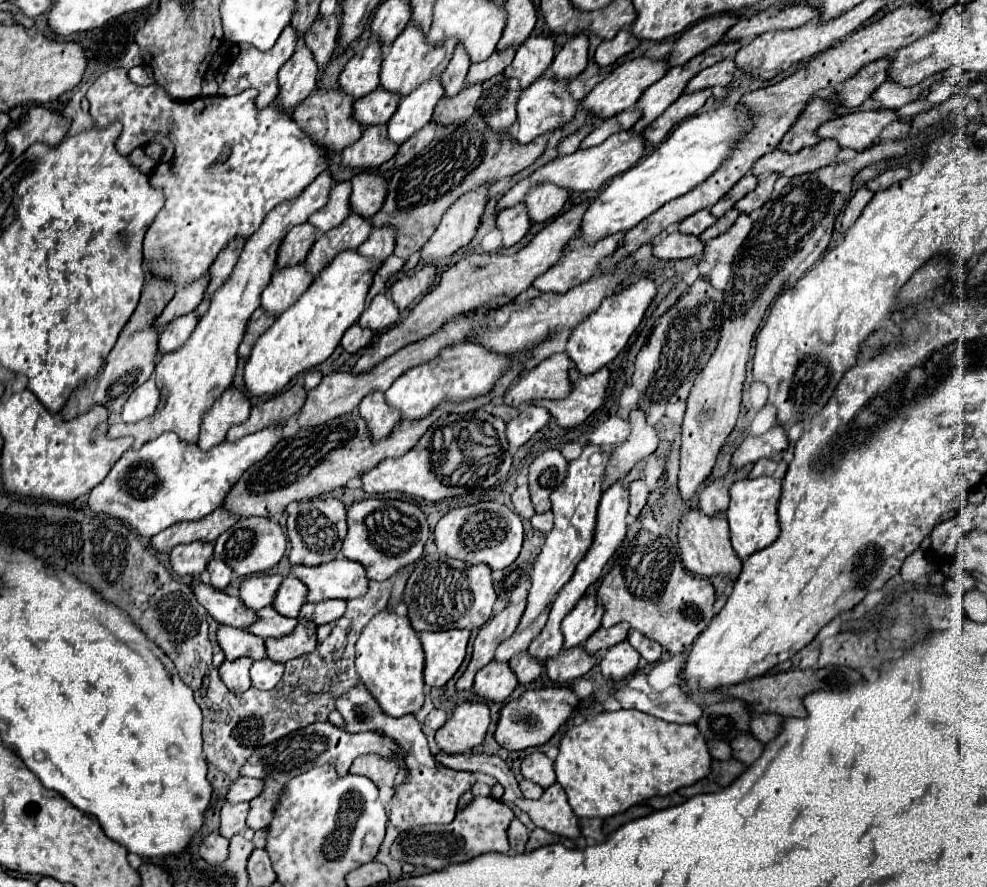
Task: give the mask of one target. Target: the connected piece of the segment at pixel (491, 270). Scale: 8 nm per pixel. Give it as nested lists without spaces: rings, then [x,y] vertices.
[[[590,200],[580,202],[580,204],[572,206],[568,212],[554,218],[546,228],[542,228],[536,234],[536,238],[528,246],[524,246],[514,256],[472,254],[472,256],[462,258],[454,266],[450,266],[440,276],[438,286],[434,286],[398,324],[394,324],[390,330],[382,332],[364,350],[364,354],[360,356],[356,366],[352,368],[352,374],[358,376],[358,374],[372,370],[376,364],[384,362],[386,358],[390,358],[400,348],[436,332],[446,320],[450,320],[456,314],[470,312],[470,310],[476,310],[478,306],[486,306],[486,304],[496,306],[496,304],[514,300],[522,290],[526,290],[534,282],[536,276],[544,274],[544,270],[548,270],[548,266],[554,266],[560,260],[560,254],[564,254],[564,246],[568,244],[568,240],[572,240],[572,236],[576,236],[580,232],[580,218],[584,216],[584,210],[588,206],[590,206]]]

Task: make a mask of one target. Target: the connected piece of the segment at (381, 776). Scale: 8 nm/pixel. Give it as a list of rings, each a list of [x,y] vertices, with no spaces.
[[[364,754],[354,760],[348,774],[360,774],[360,776],[370,778],[378,786],[378,790],[384,798],[384,796],[392,796],[398,772],[400,772],[400,768],[390,758],[382,758],[376,754]]]

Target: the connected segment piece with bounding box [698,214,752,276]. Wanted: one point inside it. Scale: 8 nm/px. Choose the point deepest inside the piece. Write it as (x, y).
(722, 249)

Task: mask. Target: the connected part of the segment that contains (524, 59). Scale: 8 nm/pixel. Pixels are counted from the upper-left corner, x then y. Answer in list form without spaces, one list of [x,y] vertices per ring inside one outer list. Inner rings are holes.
[[[530,36],[524,46],[516,50],[514,62],[504,70],[510,78],[518,78],[522,88],[528,88],[534,80],[538,80],[554,58],[554,42],[546,36]]]

